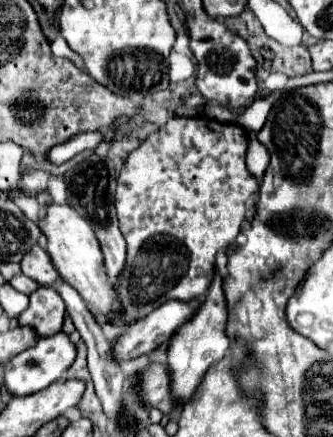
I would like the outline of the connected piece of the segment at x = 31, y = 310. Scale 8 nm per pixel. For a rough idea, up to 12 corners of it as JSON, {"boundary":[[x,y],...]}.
{"boundary":[[39,287],[19,315],[19,325],[39,337],[59,333],[65,305],[51,287]]}

